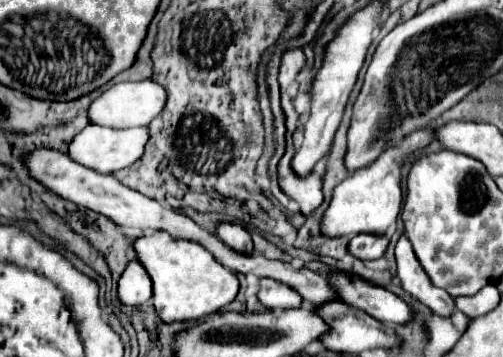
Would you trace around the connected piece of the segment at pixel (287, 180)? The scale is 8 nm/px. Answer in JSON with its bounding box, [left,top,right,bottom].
[278,163,324,215]

